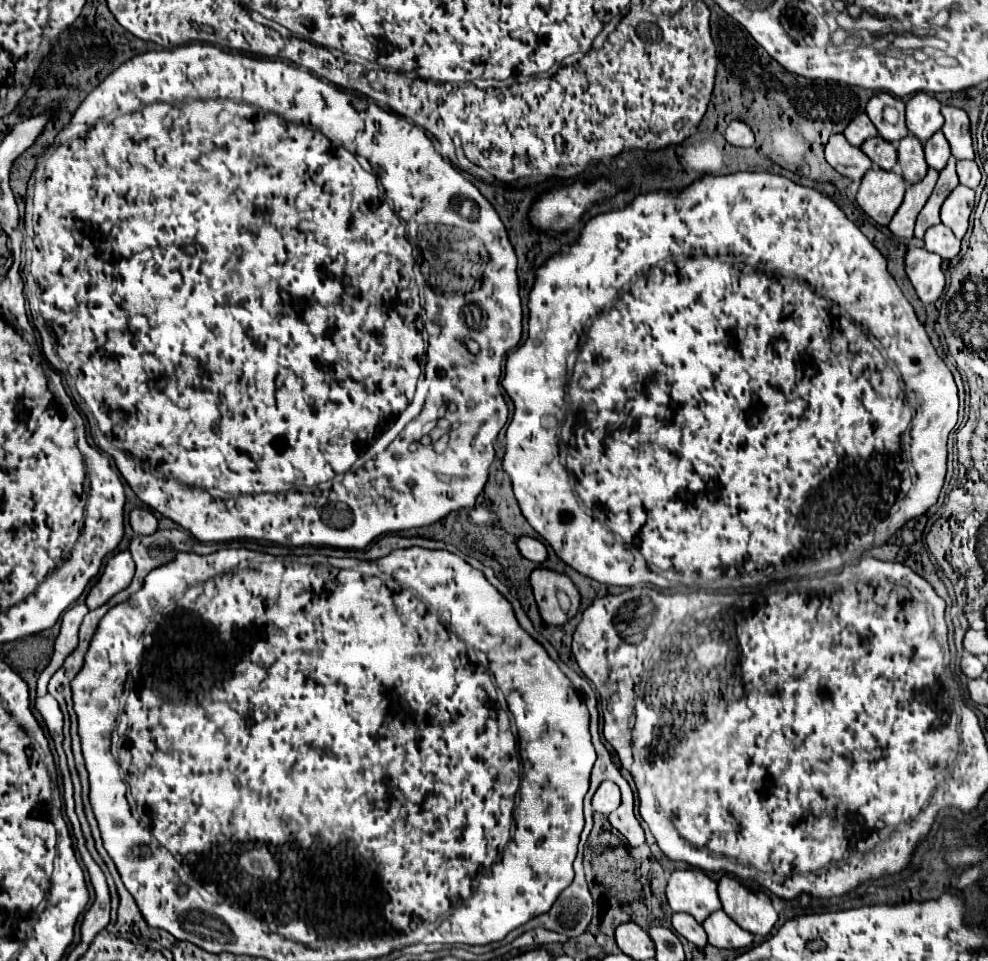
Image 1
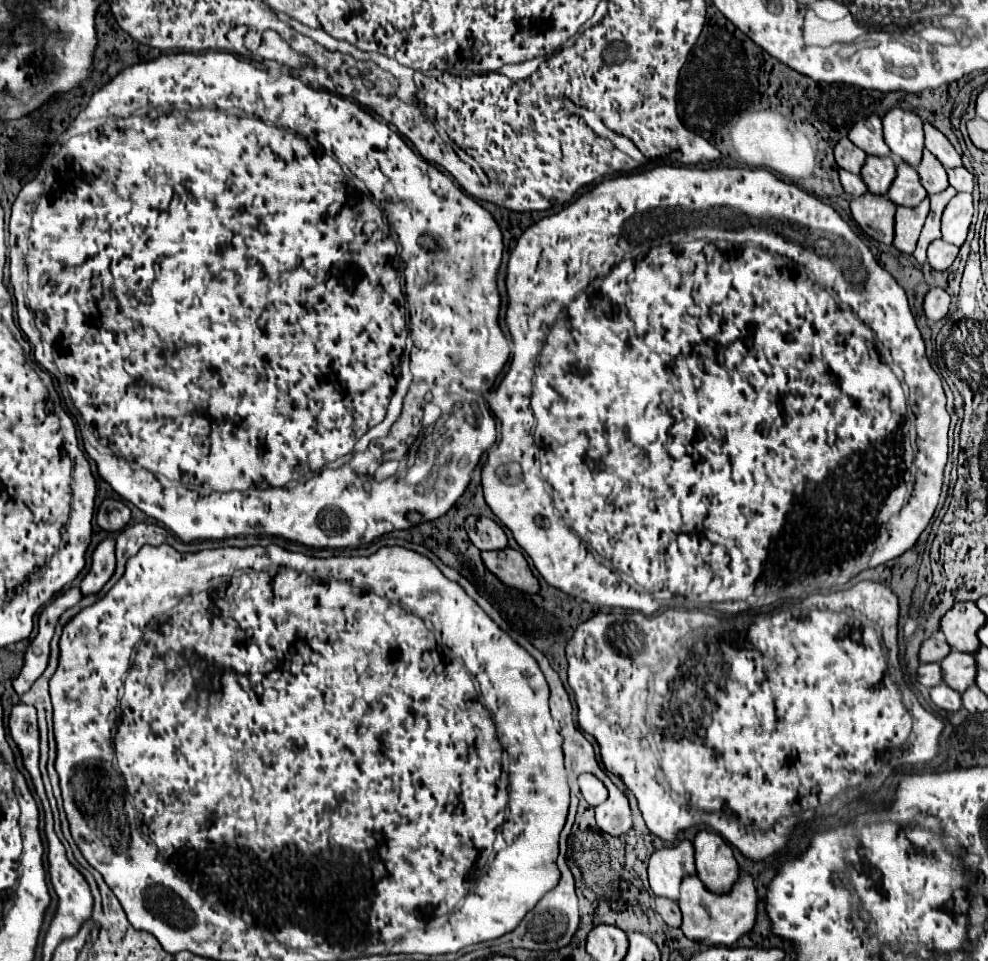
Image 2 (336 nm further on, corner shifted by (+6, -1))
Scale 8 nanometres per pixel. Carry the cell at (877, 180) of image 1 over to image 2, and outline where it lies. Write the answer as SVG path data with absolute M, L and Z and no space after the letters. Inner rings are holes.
M860 195L850 201L850 211L856 223L872 239L890 245L894 239L894 213L896 205L886 195Z

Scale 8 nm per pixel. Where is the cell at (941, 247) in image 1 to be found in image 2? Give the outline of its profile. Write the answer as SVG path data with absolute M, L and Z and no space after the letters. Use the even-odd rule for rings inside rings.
M936 239L928 247L928 263L936 271L946 271L954 263L956 255L958 255L958 247L956 245L950 245L950 243L942 241L942 239Z

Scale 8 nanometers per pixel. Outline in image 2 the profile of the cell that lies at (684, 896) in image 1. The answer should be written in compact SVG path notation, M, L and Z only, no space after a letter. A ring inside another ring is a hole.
M680 841L678 845L660 849L650 857L648 879L652 893L658 897L678 901L680 883L690 875L696 875L694 847L690 841Z

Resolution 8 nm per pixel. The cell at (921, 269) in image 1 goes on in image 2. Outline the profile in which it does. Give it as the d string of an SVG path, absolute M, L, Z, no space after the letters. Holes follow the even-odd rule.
M930 287L924 297L924 313L930 323L936 323L948 315L950 309L950 295L942 287Z

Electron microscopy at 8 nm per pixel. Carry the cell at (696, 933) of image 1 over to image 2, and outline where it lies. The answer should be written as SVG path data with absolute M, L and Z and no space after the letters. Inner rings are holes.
M658 897L656 899L656 911L658 915L664 919L664 923L668 927L680 927L682 925L682 913L680 913L680 907L676 901L670 901L670 899L664 899L664 897Z

